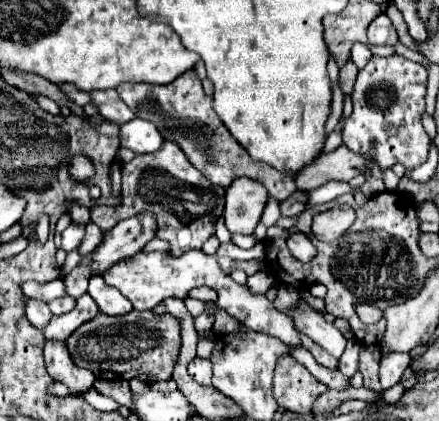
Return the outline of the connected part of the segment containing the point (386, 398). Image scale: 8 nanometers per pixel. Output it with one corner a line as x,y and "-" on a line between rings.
397,383
383,392
382,400
387,404
395,404
400,401
405,392
401,383

